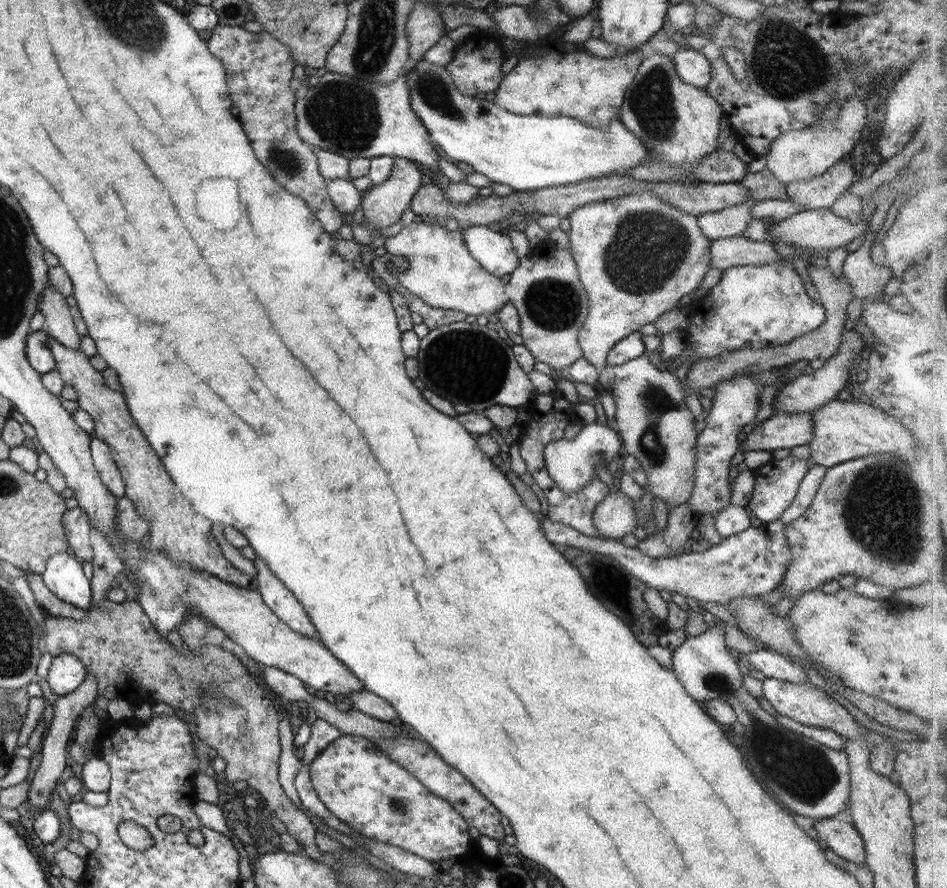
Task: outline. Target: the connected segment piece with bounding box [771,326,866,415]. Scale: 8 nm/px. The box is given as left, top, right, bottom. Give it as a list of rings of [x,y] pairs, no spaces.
[[[846,328],[843,334],[841,345],[837,353],[826,360],[824,367],[816,369],[813,374],[808,376],[797,375],[781,388],[777,389],[771,408],[774,414],[800,414],[801,412],[814,412],[818,407],[824,406],[827,402],[837,398],[839,392],[845,388],[849,378],[848,368],[858,360],[860,349],[866,344],[866,338],[851,328]]]

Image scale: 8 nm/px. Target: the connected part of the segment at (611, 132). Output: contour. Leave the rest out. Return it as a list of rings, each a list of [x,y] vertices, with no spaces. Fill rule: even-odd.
[[[424,58],[410,63],[412,70],[408,72],[408,89],[412,110],[431,139],[440,147],[439,150],[452,160],[465,162],[474,168],[474,172],[484,174],[493,182],[506,184],[514,191],[533,191],[608,175],[624,176],[628,168],[649,158],[640,139],[636,139],[619,118],[613,118],[610,126],[601,130],[586,126],[581,120],[571,116],[514,114],[494,101],[463,95],[457,90],[445,66],[430,64]]]

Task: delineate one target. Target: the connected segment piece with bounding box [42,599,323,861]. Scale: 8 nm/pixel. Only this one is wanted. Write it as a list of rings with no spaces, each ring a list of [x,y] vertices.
[[[106,599],[100,606],[91,604],[86,610],[88,618],[85,620],[74,620],[63,618],[63,616],[49,615],[43,611],[44,634],[43,648],[52,657],[61,654],[77,656],[84,663],[88,673],[92,673],[98,681],[98,695],[111,698],[121,697],[129,704],[148,703],[152,706],[154,702],[166,702],[172,708],[184,710],[185,713],[192,712],[197,716],[197,733],[204,744],[214,748],[226,762],[223,772],[229,782],[240,780],[248,783],[256,792],[262,796],[262,803],[284,823],[286,830],[292,838],[298,841],[302,847],[303,854],[312,860],[321,861],[323,854],[316,846],[314,836],[316,828],[305,810],[292,804],[292,801],[283,791],[279,783],[279,756],[281,753],[281,740],[278,734],[278,722],[280,716],[268,695],[254,681],[253,676],[247,668],[232,654],[218,646],[205,644],[199,654],[189,651],[183,644],[181,651],[176,651],[166,640],[160,637],[160,633],[152,627],[146,613],[136,600],[124,601],[118,604]]]

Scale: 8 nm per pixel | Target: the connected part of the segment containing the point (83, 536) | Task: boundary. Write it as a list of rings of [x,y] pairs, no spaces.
[[[82,507],[68,509],[62,518],[62,527],[69,544],[69,552],[81,563],[92,562],[94,551],[90,544],[91,524]]]

